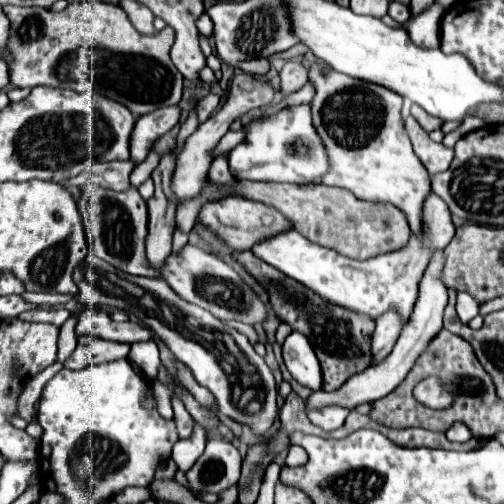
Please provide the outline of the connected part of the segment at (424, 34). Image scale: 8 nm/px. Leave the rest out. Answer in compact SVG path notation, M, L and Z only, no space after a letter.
M432 4L422 14L408 20L406 32L410 34L410 40L418 48L438 48L440 46L440 18L444 14L444 8L438 4Z

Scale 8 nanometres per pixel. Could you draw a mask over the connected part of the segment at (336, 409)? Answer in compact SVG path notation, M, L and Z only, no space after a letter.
M326 406L326 408L320 408L320 410L312 410L308 414L310 422L314 422L316 426L324 428L324 430L336 430L344 424L346 416L348 416L348 408L342 408L342 406Z

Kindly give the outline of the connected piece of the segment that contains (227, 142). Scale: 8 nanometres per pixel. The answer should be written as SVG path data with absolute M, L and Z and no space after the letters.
M238 130L238 132L226 132L224 138L218 142L216 152L212 152L212 158L224 154L224 146L236 146L236 144L240 144L242 140L244 140L244 132L242 132L242 130Z

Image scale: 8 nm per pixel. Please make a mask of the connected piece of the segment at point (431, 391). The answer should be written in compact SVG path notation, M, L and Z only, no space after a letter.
M426 378L414 388L414 396L430 408L446 408L452 404L452 396L442 388L438 378Z

